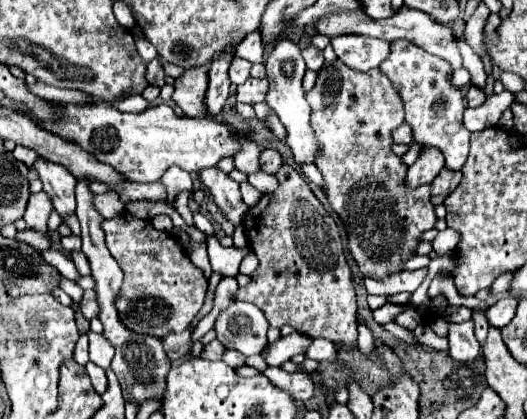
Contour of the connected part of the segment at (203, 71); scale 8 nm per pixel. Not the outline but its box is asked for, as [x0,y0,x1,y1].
[173,65,215,119]

